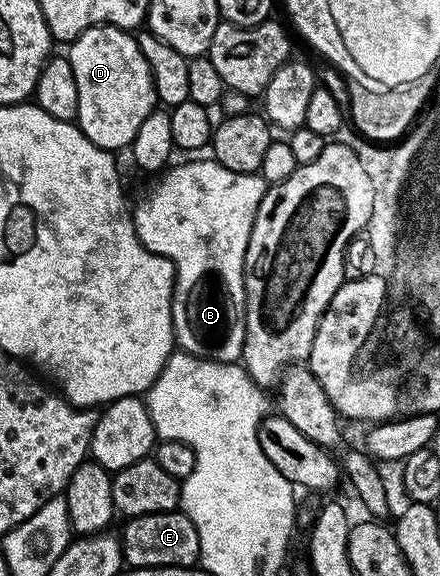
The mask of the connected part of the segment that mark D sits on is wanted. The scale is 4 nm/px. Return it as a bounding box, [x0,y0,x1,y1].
[67,27,158,153]

